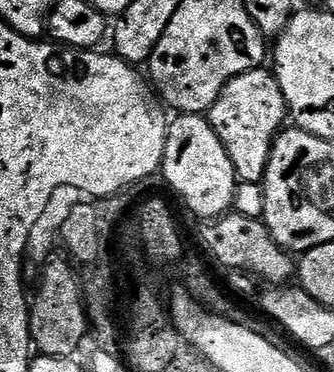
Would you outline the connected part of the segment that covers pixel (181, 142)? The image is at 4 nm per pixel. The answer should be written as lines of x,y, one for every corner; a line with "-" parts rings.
182,114
170,121
169,135
165,137
163,178
172,179
185,194
190,203
187,209
212,214
215,220
230,213
239,181
227,148
215,136
208,117
199,114

